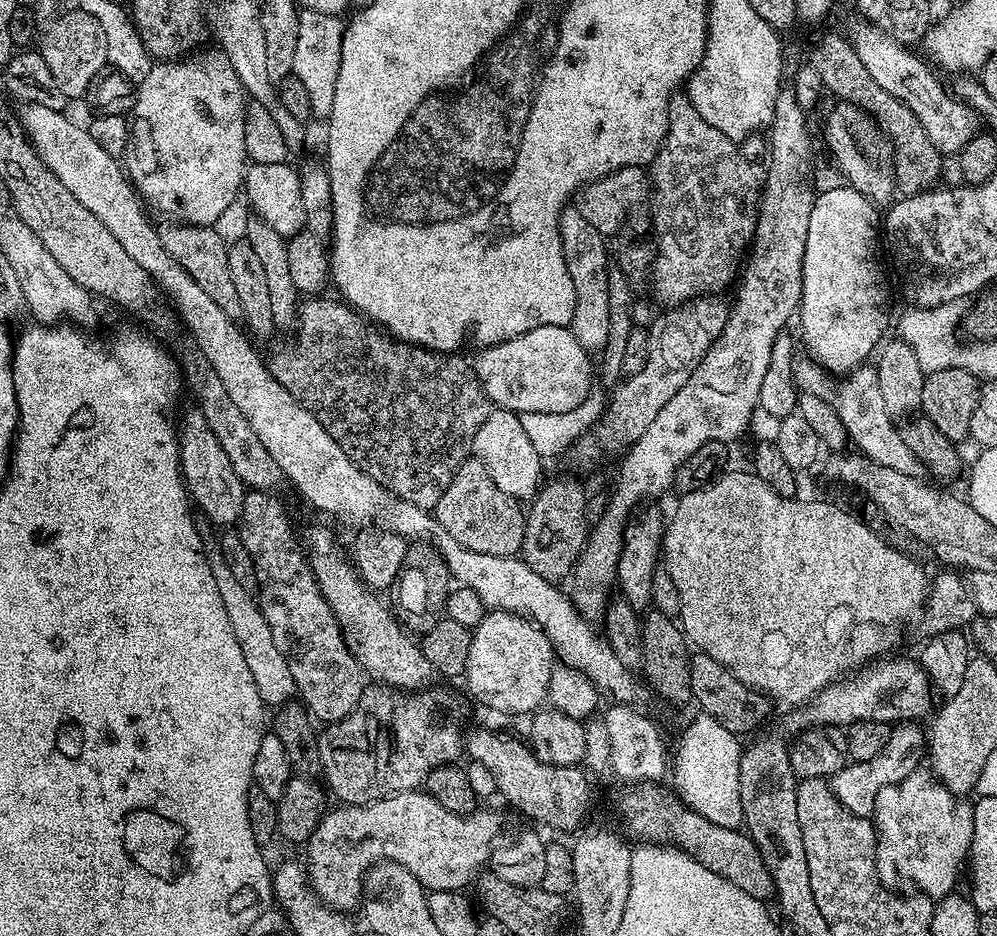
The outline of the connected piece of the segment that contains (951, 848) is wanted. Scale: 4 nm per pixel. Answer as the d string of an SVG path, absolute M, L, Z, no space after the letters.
M917 770L902 778L897 784L878 790L874 823L876 825L876 872L880 883L885 886L896 886L899 880L913 884L917 893L929 898L947 896L957 886L960 867L965 867L968 850L974 838L974 814L972 804L967 799L958 798L935 775L928 770Z

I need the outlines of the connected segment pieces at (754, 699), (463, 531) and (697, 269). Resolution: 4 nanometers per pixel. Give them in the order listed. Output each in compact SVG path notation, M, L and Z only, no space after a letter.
M693 651L688 662L688 669L692 699L697 705L700 703L699 711L705 716L712 716L718 722L722 722L726 730L737 734L752 731L755 733L757 731L755 728L767 718L768 711L774 707L773 701L763 692L738 682L738 678L734 678L730 669L714 662L714 658L710 658L705 652Z
M469 458L462 466L458 466L454 478L444 487L434 515L446 534L450 534L454 542L466 546L466 550L499 556L515 556L520 552L525 509L512 496L502 494L502 490L494 486L494 478L490 478L486 466L482 466L480 460Z
M687 95L672 97L668 105L668 132L650 165L650 204L656 207L652 212L652 224L656 227L655 243L658 245L650 285L657 302L664 304L660 306L679 306L697 296L721 293L732 279L732 283L737 279L738 258L745 255L750 244L750 220L744 217L743 204L744 175L748 168L749 161L741 154L737 143L720 130L714 130L698 110L694 110Z

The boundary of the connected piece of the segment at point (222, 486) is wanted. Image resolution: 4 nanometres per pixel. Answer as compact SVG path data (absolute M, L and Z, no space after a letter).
M192 406L192 409L181 418L180 424L178 420L178 439L180 441L180 469L184 474L184 482L193 505L199 513L201 510L212 524L235 525L244 509L246 485L242 482L242 478L238 478L238 474L234 474L234 465L230 463L230 457L226 455L226 450L222 450L218 438L214 438L214 430L210 430L199 407Z

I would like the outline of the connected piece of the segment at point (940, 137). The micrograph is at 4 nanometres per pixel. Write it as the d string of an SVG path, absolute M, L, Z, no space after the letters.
M867 22L859 23L852 28L850 42L858 54L858 59L862 61L862 66L866 66L866 74L870 74L870 78L874 78L874 82L878 82L878 86L882 86L886 94L894 94L894 98L910 106L914 118L918 118L918 122L922 124L926 138L930 138L941 155L957 155L962 146L981 131L980 117L949 89L948 93L932 74L933 69L919 55L916 57L914 53L907 52L904 49L907 47L895 36L880 32Z

